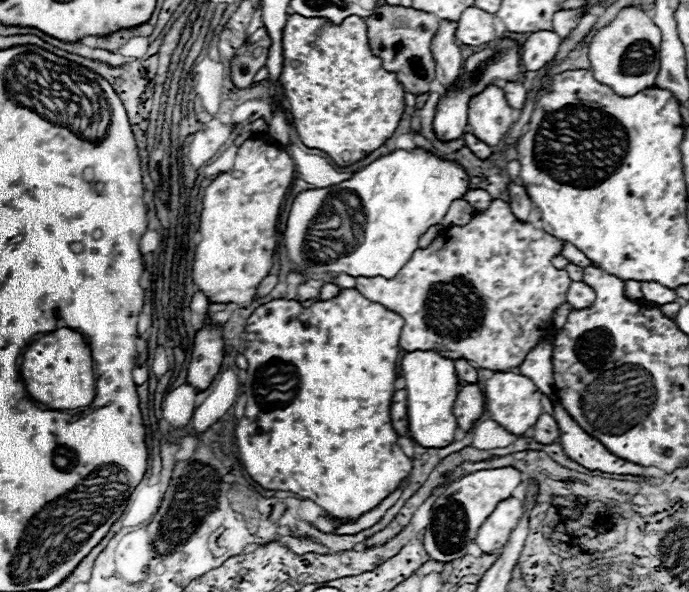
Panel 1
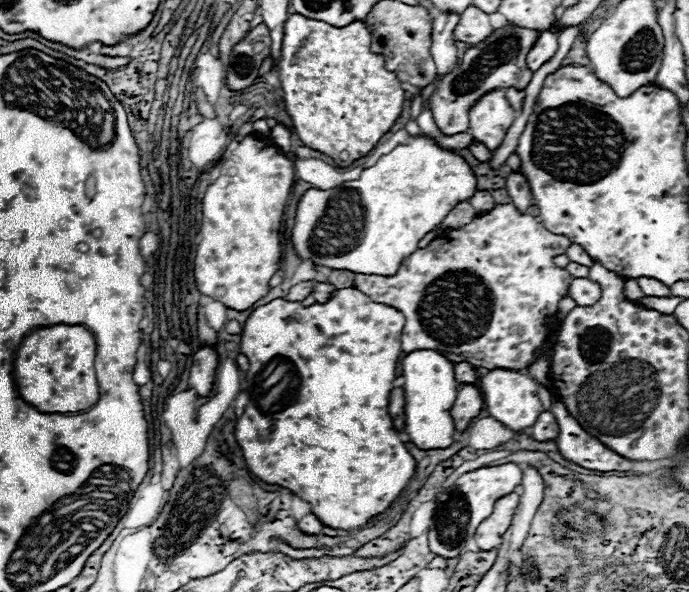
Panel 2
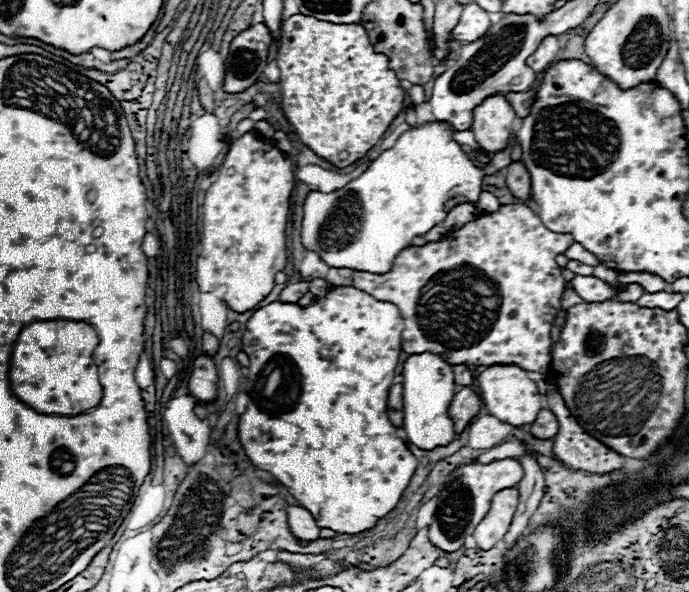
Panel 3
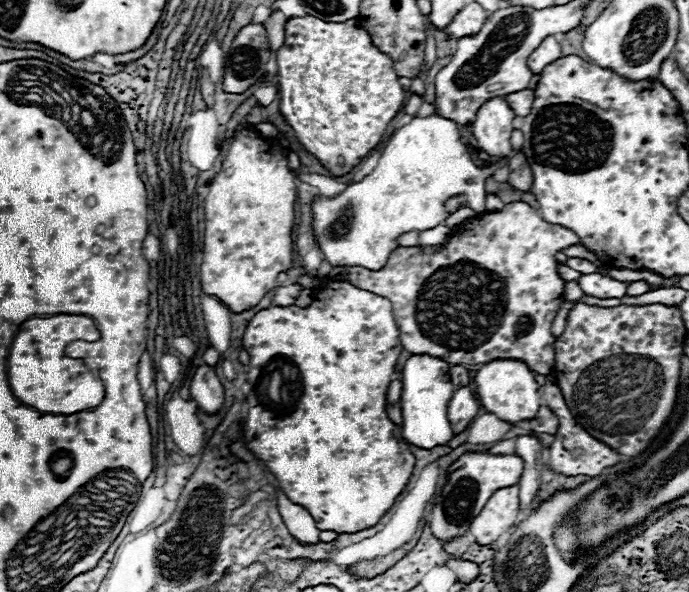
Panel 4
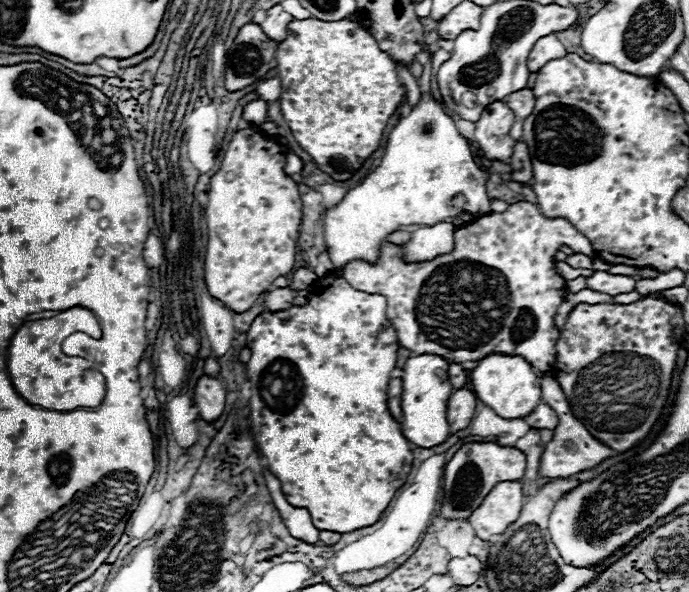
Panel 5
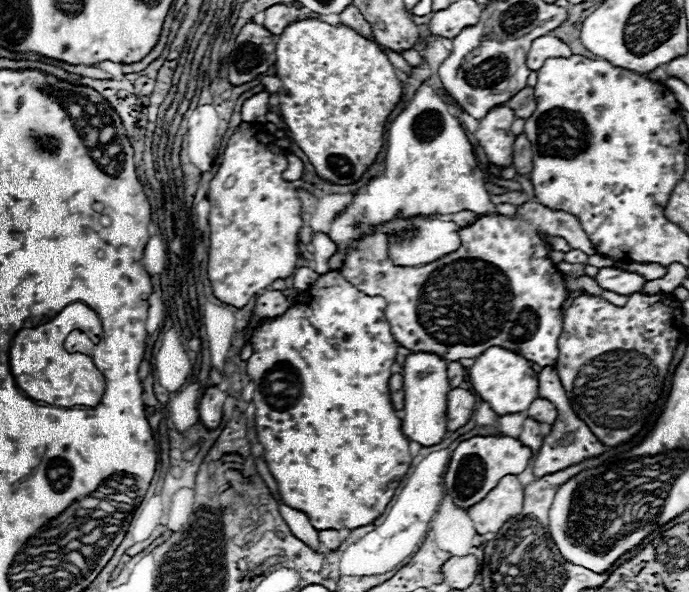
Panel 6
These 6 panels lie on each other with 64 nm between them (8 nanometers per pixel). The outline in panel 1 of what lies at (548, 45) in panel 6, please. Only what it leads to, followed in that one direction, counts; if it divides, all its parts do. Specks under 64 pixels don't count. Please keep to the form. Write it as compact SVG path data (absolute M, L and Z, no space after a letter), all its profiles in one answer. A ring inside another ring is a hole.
M554 30L532 32L522 46L520 58L524 68L530 72L544 68L558 54L558 48L560 48L560 36Z

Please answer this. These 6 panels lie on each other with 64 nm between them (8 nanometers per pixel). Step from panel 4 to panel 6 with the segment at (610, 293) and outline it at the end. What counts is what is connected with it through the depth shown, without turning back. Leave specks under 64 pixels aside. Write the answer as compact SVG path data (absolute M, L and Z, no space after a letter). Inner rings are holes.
M600 268L600 272L594 276L598 286L602 290L630 296L634 292L642 290L642 284L646 282L642 276L634 272L624 272L624 270L614 270L614 268Z

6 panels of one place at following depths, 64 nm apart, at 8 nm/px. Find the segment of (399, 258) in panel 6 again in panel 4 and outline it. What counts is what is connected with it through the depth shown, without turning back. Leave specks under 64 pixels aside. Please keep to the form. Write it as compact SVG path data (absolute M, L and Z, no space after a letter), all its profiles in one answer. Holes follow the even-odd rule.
M438 224L436 228L420 232L420 246L442 246L450 238L452 230L444 224Z

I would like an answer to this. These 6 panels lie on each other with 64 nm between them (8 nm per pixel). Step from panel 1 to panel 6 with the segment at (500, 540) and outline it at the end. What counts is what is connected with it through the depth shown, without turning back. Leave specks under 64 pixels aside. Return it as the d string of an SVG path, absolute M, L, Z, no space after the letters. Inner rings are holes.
M504 476L492 492L468 510L470 520L478 534L496 534L516 512L520 512L524 500L524 486L516 476Z

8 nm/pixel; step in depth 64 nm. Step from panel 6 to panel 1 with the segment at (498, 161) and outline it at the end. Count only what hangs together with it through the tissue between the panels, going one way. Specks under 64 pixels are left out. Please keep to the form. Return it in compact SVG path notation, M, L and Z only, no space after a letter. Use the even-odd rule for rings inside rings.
M494 84L472 96L468 104L470 132L488 146L500 144L502 136L512 128L514 120L514 108L510 108L506 102L502 88Z

